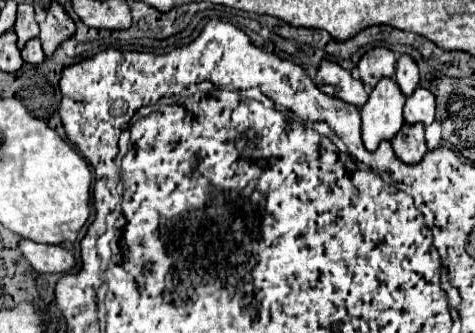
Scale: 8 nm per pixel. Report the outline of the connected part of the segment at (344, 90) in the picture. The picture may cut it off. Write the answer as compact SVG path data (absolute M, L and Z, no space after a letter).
M323 60L315 82L319 86L321 84L331 86L331 88L319 88L319 90L323 90L327 96L333 96L347 104L353 104L355 108L361 108L369 96L369 90L365 90L361 80L355 80L351 76L351 72L343 70L339 64L333 64L329 60Z

